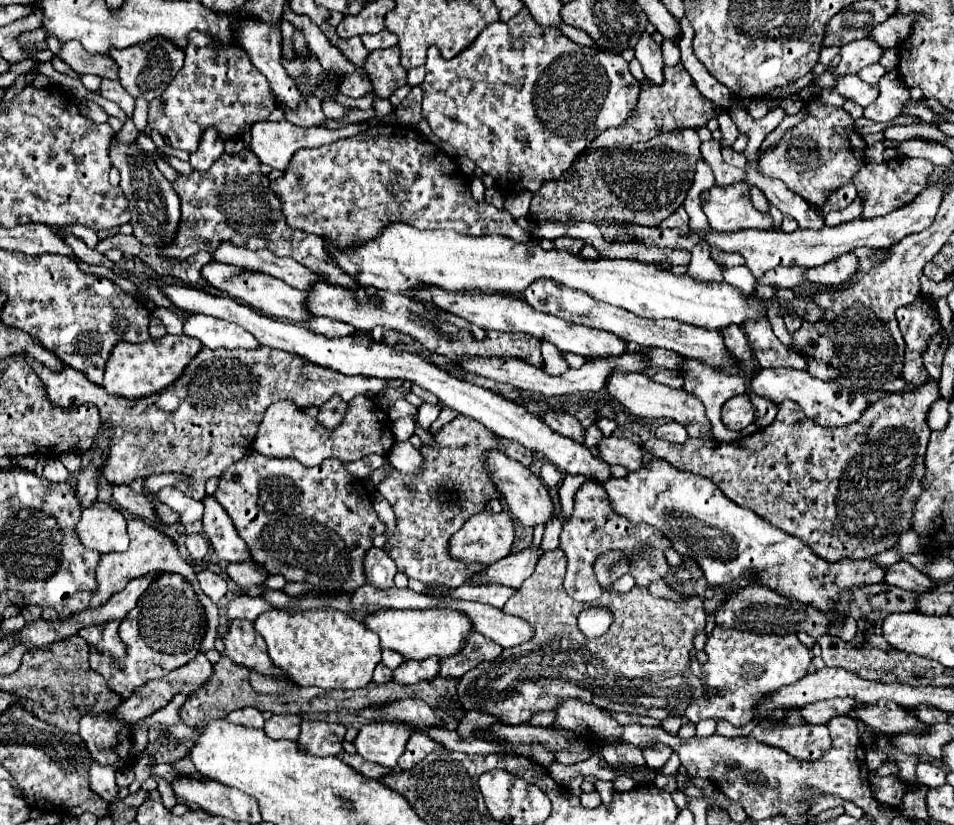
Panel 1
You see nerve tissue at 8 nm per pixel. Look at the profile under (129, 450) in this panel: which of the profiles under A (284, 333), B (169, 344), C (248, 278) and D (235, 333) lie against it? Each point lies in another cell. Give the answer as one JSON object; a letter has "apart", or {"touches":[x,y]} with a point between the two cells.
{"A":{"touches":[321,365]},"B":{"touches":[127,398]},"C":"apart","D":{"touches":[231,348]}}

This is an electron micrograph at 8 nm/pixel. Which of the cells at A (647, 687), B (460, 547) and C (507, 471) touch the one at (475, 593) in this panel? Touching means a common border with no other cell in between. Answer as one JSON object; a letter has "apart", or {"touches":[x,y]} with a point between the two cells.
{"A":{"touches":[509,599]},"B":"apart","C":"apart"}

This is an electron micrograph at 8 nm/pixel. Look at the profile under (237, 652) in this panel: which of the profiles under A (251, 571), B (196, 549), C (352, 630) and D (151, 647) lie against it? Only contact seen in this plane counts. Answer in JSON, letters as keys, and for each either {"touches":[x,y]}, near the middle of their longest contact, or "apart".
{"A":"apart","B":"apart","C":{"touches":[267,651]},"D":"apart"}

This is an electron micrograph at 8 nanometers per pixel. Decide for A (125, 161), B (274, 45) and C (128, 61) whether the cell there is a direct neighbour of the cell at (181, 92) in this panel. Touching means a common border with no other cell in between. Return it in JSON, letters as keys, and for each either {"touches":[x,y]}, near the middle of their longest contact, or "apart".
{"A":"apart","B":{"touches":[259,72]},"C":{"touches":[173,77]}}

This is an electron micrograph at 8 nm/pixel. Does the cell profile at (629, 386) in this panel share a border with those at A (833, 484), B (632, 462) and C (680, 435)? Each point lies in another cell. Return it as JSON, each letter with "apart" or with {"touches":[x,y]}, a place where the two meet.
{"A":{"touches":[699,437]},"B":"apart","C":{"touches":[682,425]}}

